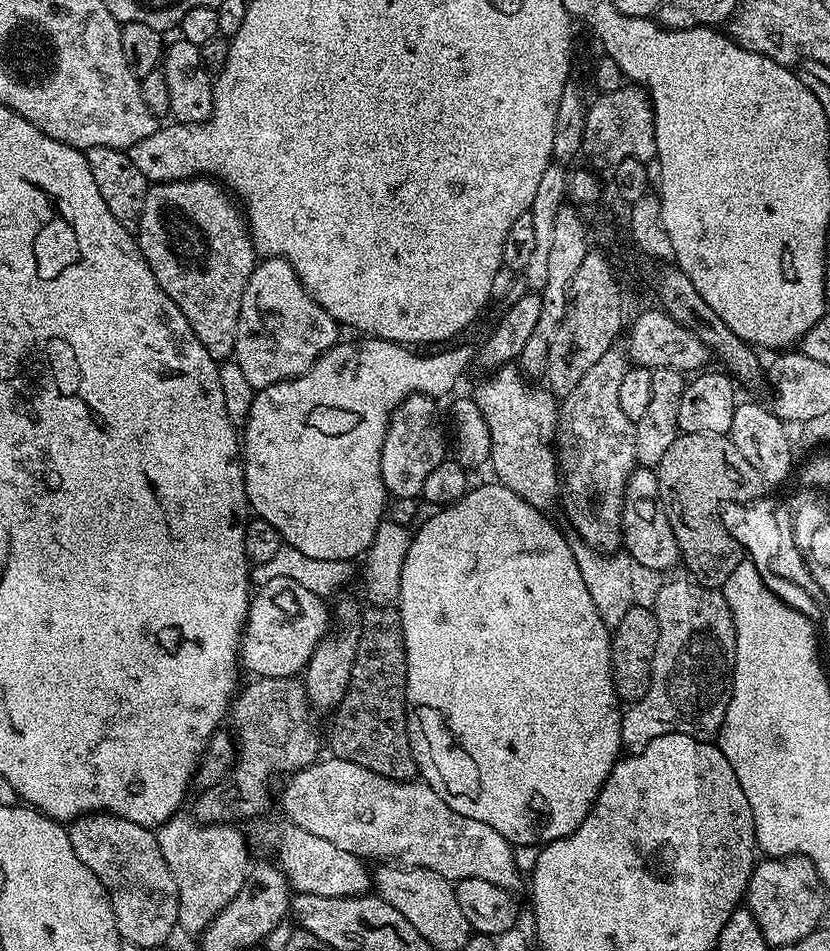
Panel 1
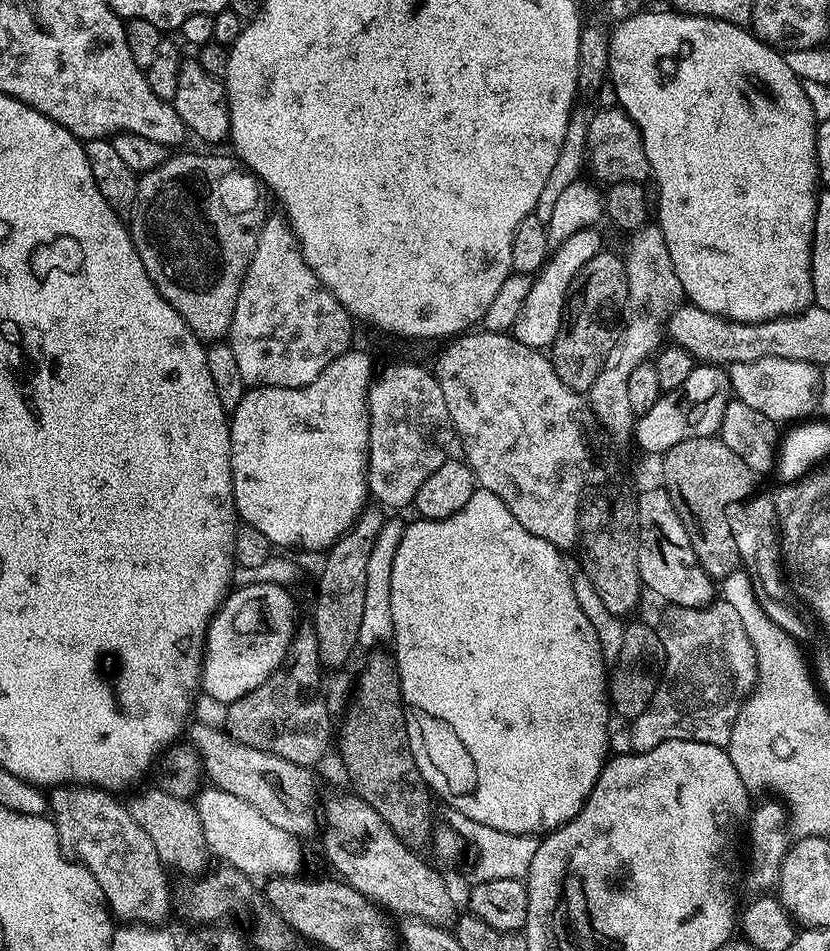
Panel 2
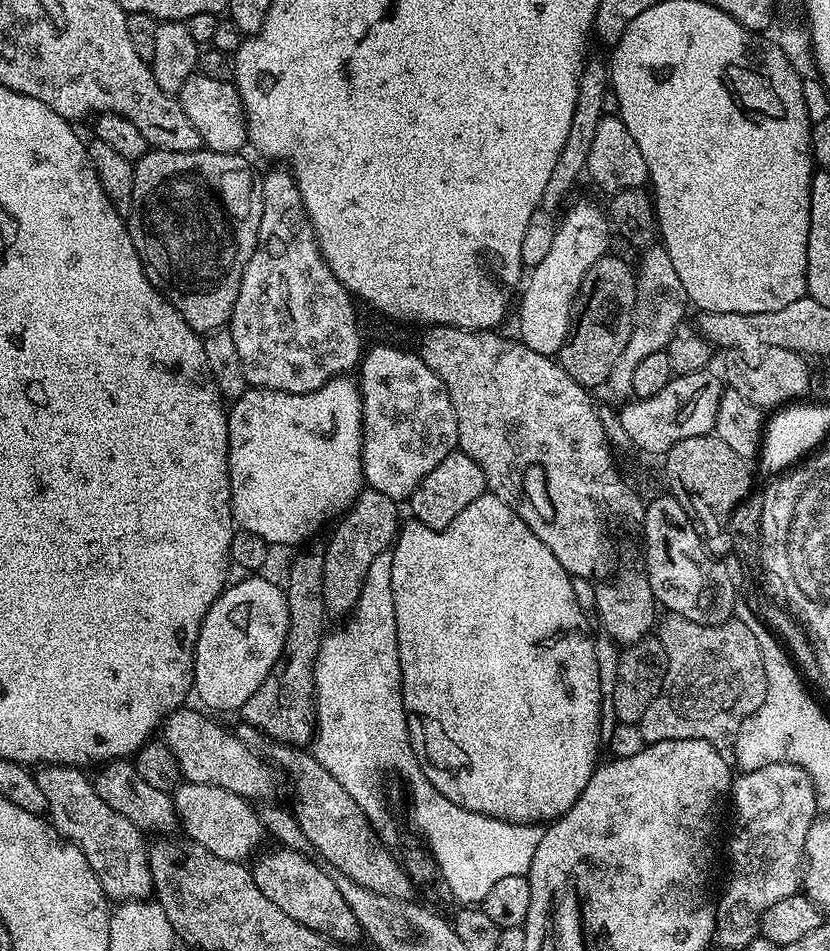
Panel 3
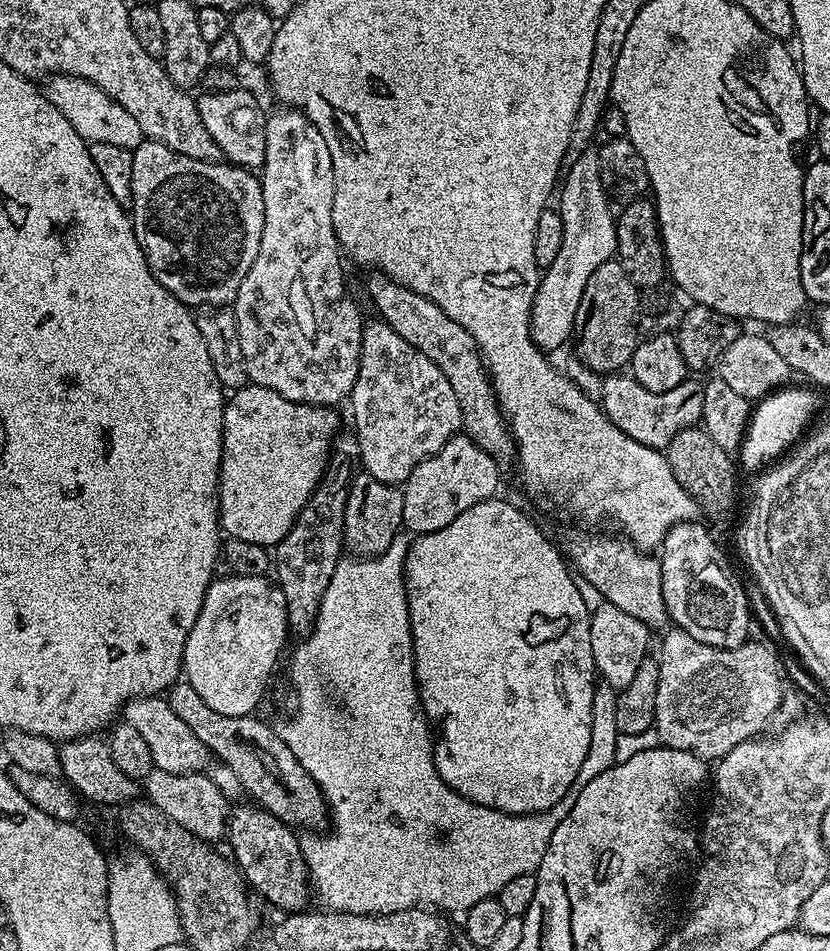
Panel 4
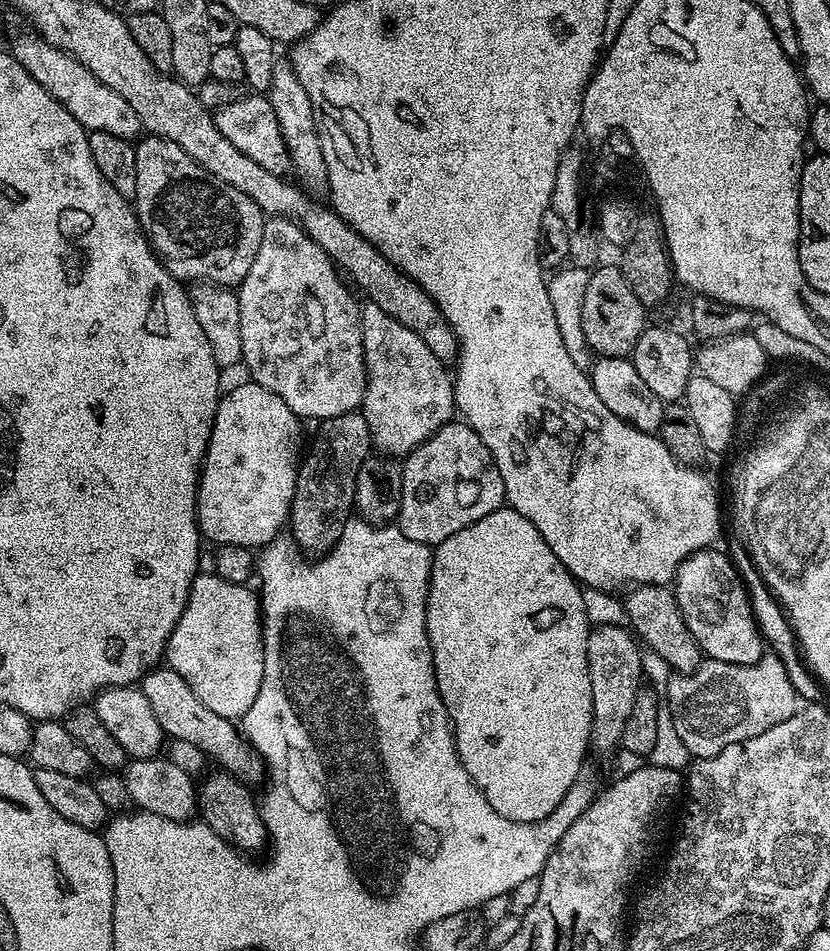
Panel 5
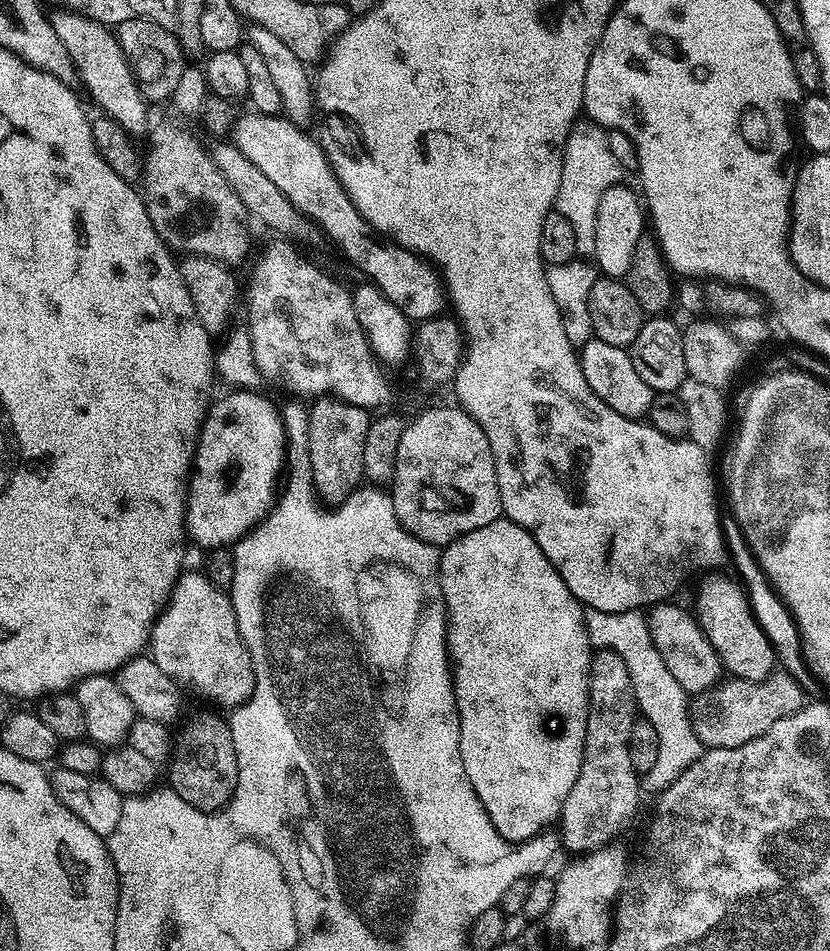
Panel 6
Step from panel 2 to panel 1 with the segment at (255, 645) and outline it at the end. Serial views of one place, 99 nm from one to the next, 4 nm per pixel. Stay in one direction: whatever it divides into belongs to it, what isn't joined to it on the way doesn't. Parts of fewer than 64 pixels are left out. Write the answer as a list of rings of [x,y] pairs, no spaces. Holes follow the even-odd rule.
[[[274,578],[274,582],[259,585],[251,593],[248,602],[248,618],[244,621],[244,631],[240,638],[240,663],[245,673],[253,672],[253,677],[269,676],[282,678],[303,673],[310,662],[314,650],[322,643],[330,631],[330,608],[325,597],[310,594],[306,586],[298,586],[298,582],[290,578]]]

